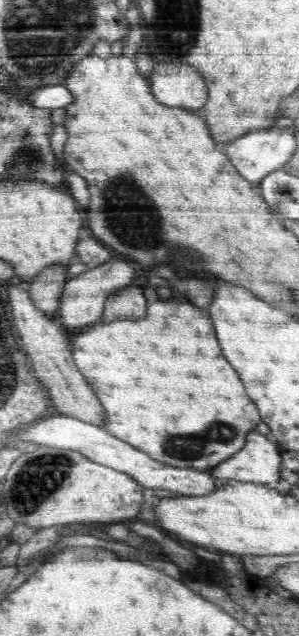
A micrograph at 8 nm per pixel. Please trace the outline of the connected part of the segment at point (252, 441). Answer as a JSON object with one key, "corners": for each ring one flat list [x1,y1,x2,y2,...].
{"corners":[[258,432,247,434,247,443,243,449,235,453,235,456,229,457,226,461,219,463,211,469,211,475,216,479,222,479,225,482,249,482,257,484,274,485,281,478,279,469,282,465,283,450,274,442]]}

